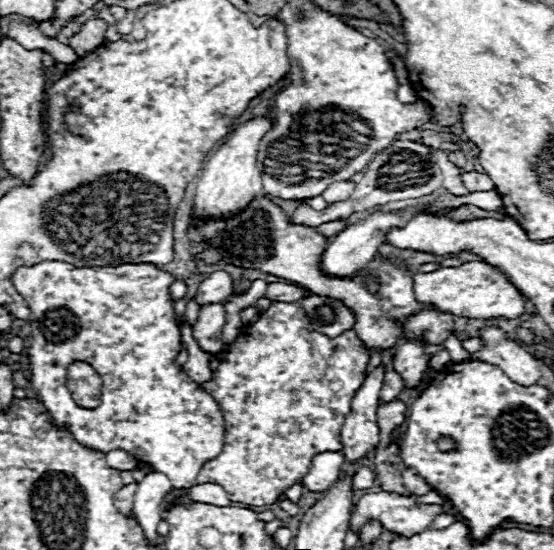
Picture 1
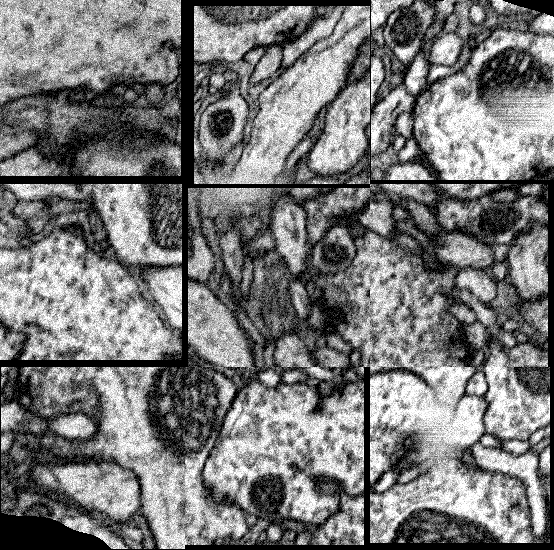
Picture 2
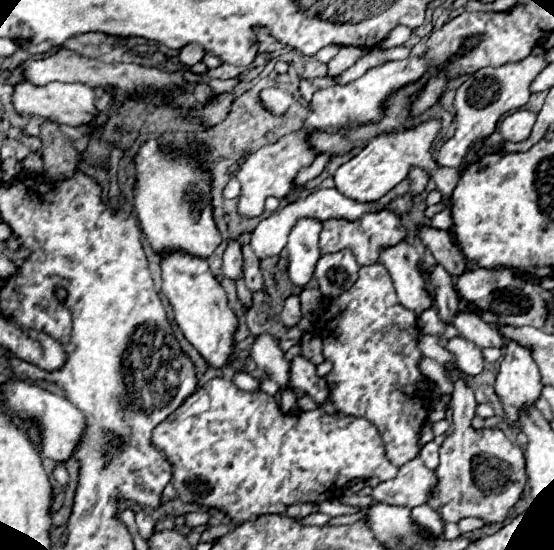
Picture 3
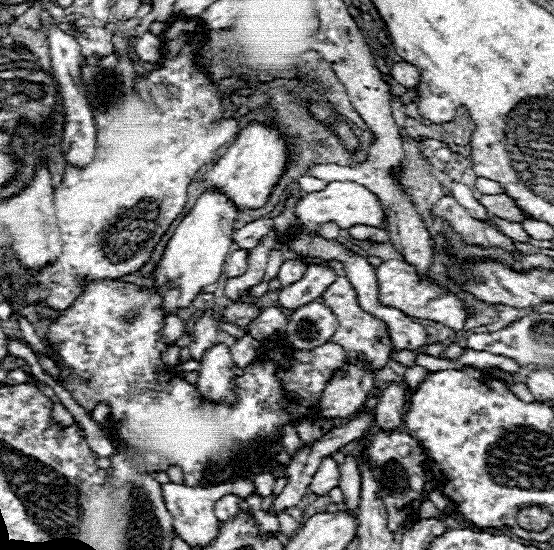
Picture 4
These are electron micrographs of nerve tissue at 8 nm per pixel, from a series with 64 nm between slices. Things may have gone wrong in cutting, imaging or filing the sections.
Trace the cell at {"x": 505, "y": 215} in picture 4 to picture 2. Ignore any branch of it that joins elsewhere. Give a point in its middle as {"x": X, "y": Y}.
{"x": 270, "y": 62}

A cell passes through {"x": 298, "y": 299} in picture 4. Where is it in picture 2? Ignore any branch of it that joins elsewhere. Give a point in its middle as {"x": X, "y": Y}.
{"x": 289, "y": 227}

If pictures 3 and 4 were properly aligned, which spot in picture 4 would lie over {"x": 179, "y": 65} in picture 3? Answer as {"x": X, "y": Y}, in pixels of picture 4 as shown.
{"x": 388, "y": 72}

